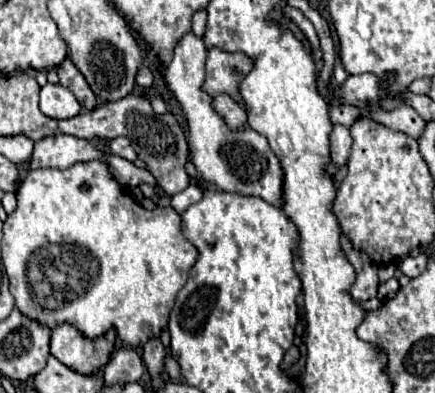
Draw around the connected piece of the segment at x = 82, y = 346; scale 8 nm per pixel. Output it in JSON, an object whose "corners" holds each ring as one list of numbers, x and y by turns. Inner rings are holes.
{"corners":[[63,323,51,331,49,347,51,355,69,369,81,375,93,375,93,371,99,373,109,363,113,345,115,345,115,331,109,331,105,337,95,339,93,343,91,339,79,335,73,325]]}

